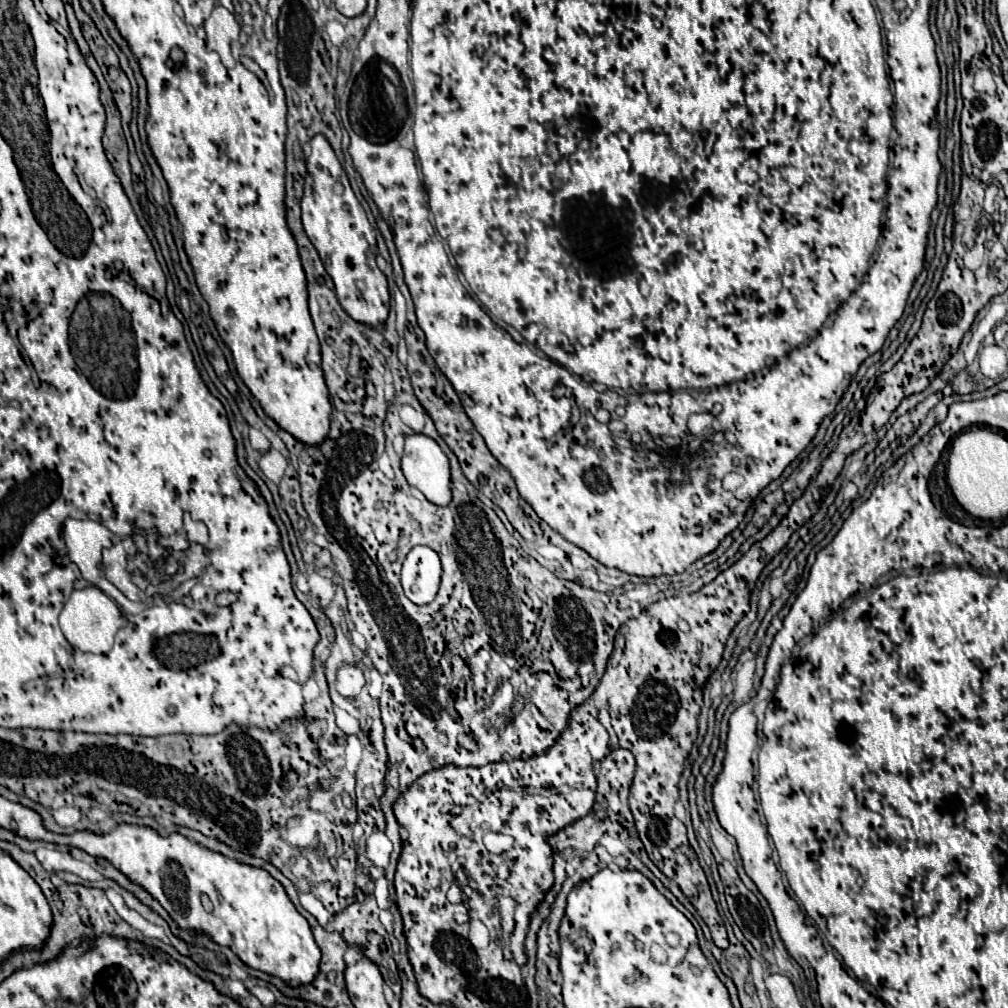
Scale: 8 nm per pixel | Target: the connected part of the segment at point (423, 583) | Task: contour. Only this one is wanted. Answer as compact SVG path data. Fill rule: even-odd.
M423 545L413 547L401 571L401 585L405 589L405 595L415 605L431 603L439 589L439 575L441 575L441 561L437 553Z

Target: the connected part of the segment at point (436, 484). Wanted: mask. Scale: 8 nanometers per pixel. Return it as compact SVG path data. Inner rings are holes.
M423 433L405 437L401 469L407 483L417 487L431 503L447 505L451 501L449 459L431 437Z

